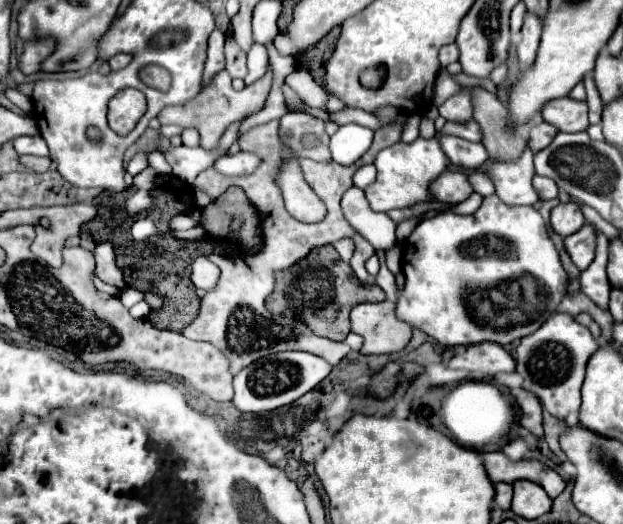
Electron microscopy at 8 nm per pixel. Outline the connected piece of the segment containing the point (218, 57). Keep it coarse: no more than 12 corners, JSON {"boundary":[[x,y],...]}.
{"boundary":[[214,29],[208,39],[208,59],[202,83],[210,85],[226,69],[224,33]]}

